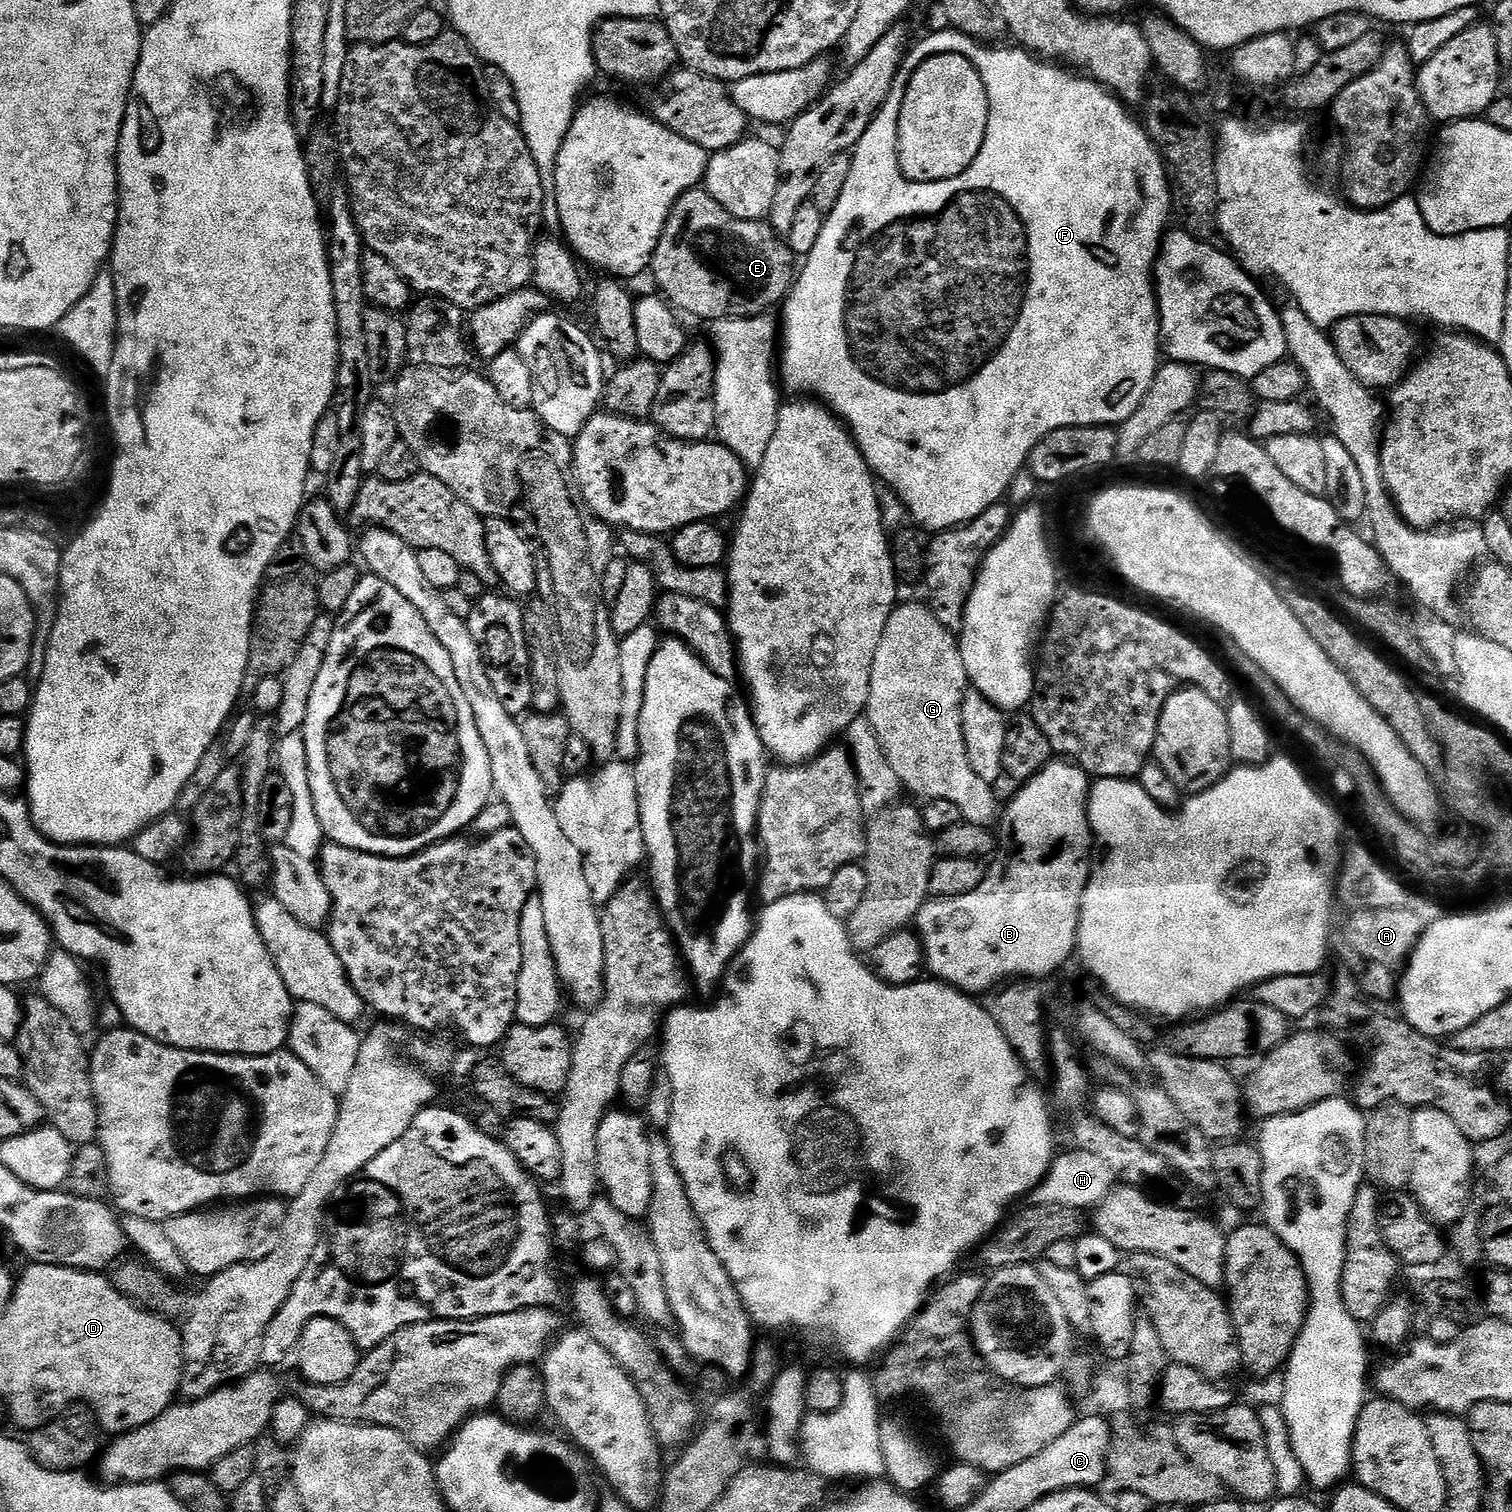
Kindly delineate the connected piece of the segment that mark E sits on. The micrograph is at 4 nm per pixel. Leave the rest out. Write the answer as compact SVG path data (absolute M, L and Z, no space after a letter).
M697 186L691 188L686 194L682 194L682 198L678 198L678 202L672 208L670 218L664 227L662 238L658 242L658 246L652 255L652 263L650 265L650 276L656 279L659 291L665 300L672 305L673 308L681 313L689 312L692 316L697 316L700 320L708 320L707 322L715 322L718 320L737 320L738 318L746 318L747 316L758 316L772 310L772 307L779 305L781 301L791 292L794 281L798 276L798 260L792 254L792 247L787 239L781 233L775 232L771 223L762 220L743 220L742 218L734 218L734 214L730 214L722 206L718 206L718 202L714 202L714 198L703 187Z

